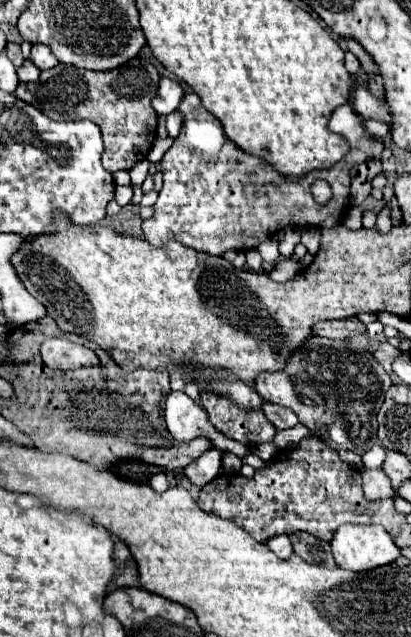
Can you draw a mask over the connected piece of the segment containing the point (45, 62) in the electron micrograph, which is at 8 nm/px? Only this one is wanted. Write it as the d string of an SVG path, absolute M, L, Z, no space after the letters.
M42 43L32 45L30 61L32 61L40 71L44 71L44 69L52 69L52 67L58 63L58 59L52 55L52 51L50 51L46 45L42 45Z

